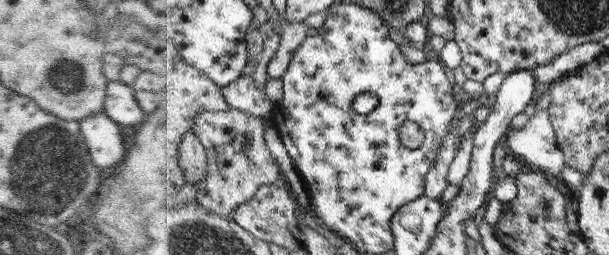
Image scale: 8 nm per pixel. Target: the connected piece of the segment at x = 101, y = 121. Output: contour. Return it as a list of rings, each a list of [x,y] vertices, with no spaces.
[[[100,112],[86,117],[79,125],[94,165],[102,172],[118,169],[126,152],[119,124],[105,112]]]

